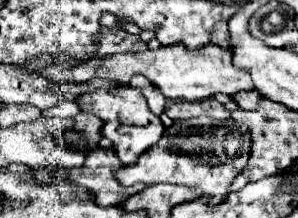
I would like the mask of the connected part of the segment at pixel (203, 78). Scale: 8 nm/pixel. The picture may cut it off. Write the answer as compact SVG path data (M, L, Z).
M173 44L173 46L161 46L159 50L143 50L135 54L133 52L109 54L101 60L85 60L85 62L71 64L69 68L69 80L75 80L75 82L105 78L121 86L127 86L135 74L143 74L145 78L149 78L165 98L169 100L179 98L185 102L199 102L219 92L233 96L239 90L253 88L253 82L249 82L249 74L245 74L245 70L237 70L231 64L229 50L215 44L207 44L201 50L187 50L183 44Z

